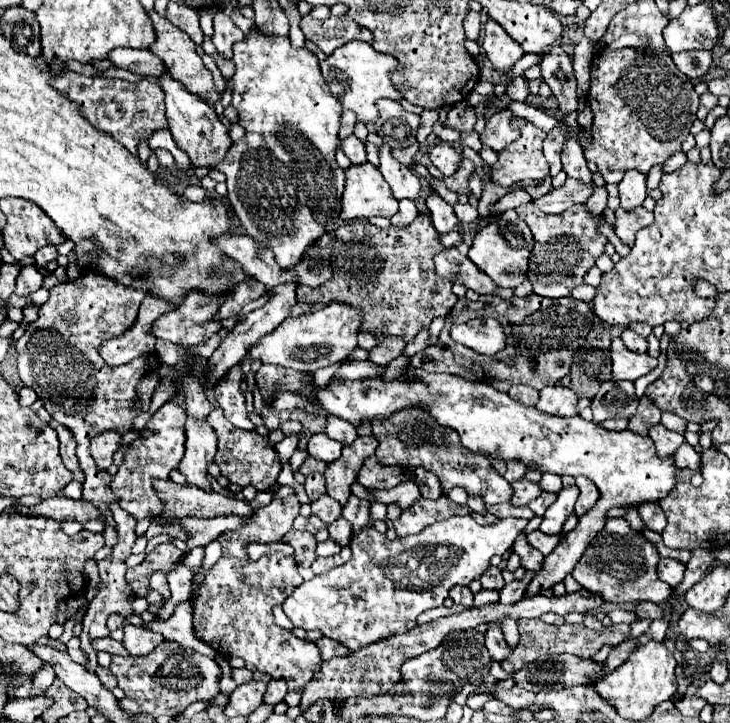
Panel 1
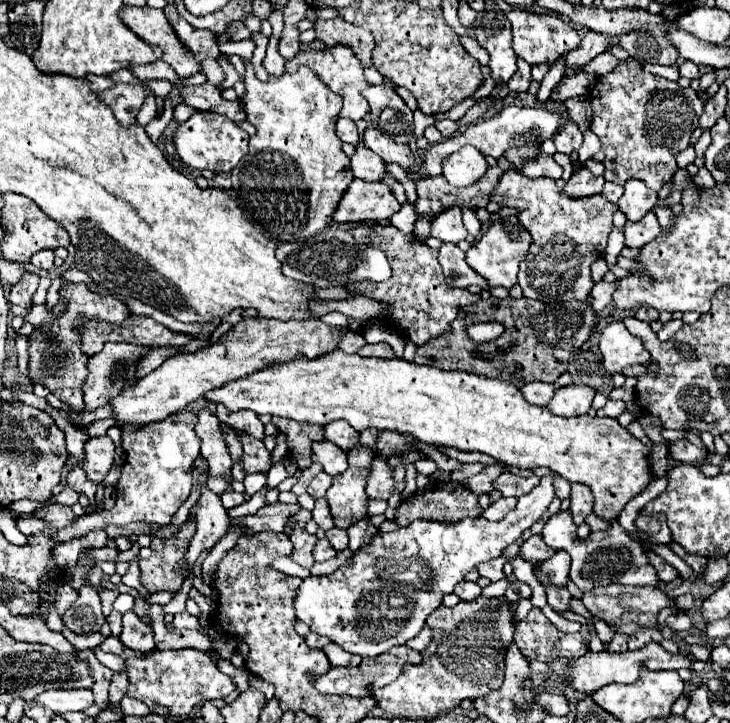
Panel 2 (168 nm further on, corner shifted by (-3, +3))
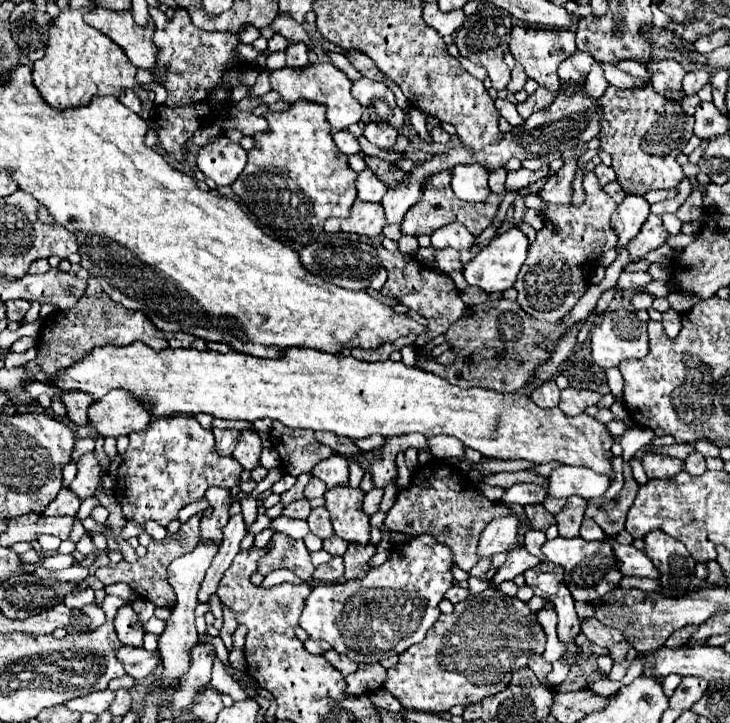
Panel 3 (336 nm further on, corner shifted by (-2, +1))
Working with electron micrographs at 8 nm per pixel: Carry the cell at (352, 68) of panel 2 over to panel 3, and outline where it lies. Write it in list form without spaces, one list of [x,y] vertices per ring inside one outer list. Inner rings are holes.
[[[331,62],[311,64],[311,66],[305,66],[305,68],[273,70],[269,74],[269,80],[271,80],[271,88],[277,90],[287,104],[295,104],[299,100],[323,104],[325,110],[327,110],[325,118],[327,118],[327,122],[331,124],[333,130],[345,130],[347,126],[357,124],[361,114],[363,114],[363,106],[359,106],[359,102],[355,102],[355,98],[351,98],[351,80],[347,78],[347,74],[343,74]]]

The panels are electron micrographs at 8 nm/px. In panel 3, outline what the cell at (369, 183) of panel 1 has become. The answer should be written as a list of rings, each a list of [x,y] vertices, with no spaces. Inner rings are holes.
[[[355,200],[355,206],[351,210],[351,218],[329,218],[325,222],[325,232],[349,232],[349,234],[361,234],[375,238],[381,234],[385,226],[383,218],[383,206],[381,204],[369,204]]]

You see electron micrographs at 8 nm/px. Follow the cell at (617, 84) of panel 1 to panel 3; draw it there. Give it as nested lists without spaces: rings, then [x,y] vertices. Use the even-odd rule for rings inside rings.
[[[609,86],[599,102],[603,102],[605,112],[599,132],[601,148],[611,154],[617,182],[625,194],[643,196],[649,190],[675,188],[685,178],[675,158],[685,142],[693,136],[693,118],[683,118],[679,104],[667,102],[667,98],[659,98],[651,86],[625,92]]]

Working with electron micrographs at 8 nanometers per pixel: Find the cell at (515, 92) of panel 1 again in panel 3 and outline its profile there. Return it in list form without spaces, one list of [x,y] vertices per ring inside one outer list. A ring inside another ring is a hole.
[[[505,52],[505,62],[507,62],[509,70],[511,70],[511,82],[509,82],[507,90],[511,90],[511,92],[523,90],[523,86],[527,82],[527,76],[523,74],[523,68],[519,66],[519,62],[515,62],[515,58],[509,52]]]

